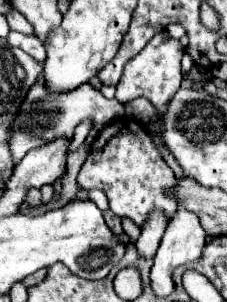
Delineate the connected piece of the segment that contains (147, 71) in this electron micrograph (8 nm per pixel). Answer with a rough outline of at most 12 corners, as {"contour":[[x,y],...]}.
{"contour":[[166,31],[130,59],[116,85],[124,105],[146,97],[162,139],[184,47]]}

